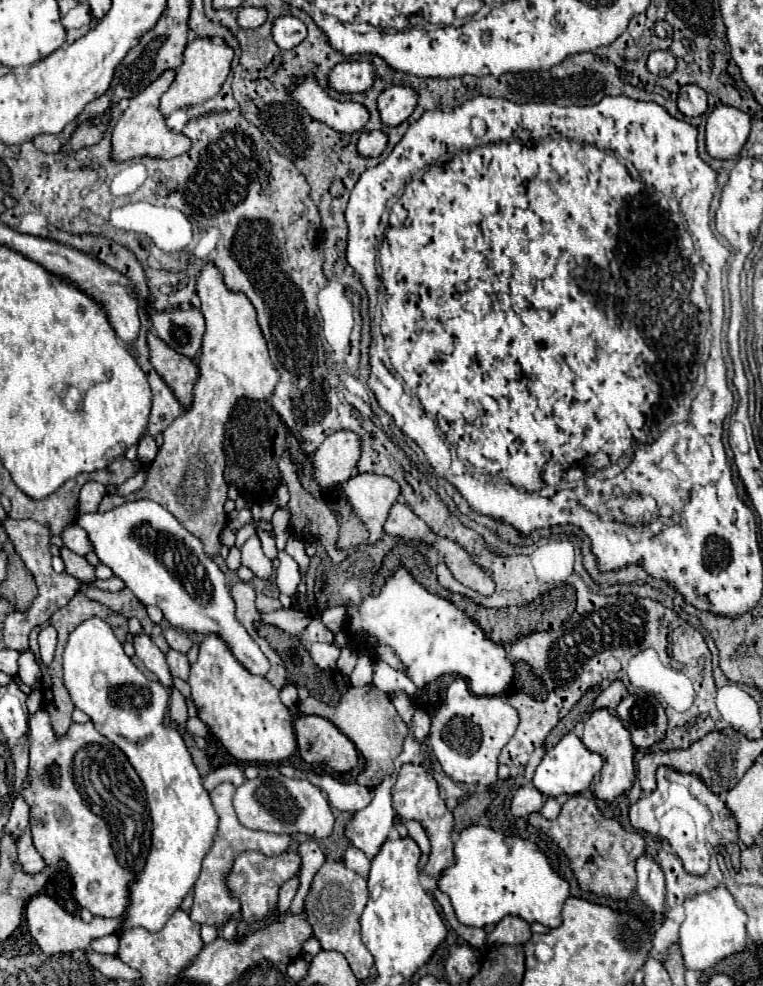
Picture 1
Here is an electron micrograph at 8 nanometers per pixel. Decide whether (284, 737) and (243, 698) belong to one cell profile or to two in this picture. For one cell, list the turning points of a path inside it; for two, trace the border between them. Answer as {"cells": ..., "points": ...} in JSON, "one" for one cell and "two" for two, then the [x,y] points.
{"cells":"one","points":[[268,721]]}

